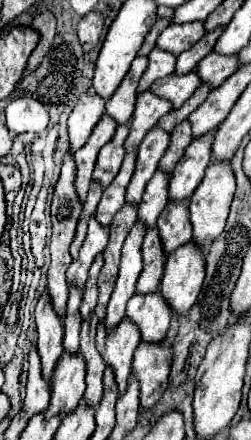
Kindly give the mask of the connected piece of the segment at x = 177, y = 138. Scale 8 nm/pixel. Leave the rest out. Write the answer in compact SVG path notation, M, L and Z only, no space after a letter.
M188 119L184 123L178 123L178 127L174 127L174 131L172 131L170 145L168 145L164 157L160 159L160 165L158 167L164 169L164 171L168 171L168 173L172 173L174 167L176 167L176 163L184 155L186 147L192 143L192 139L194 139L192 137L192 125L188 123Z

